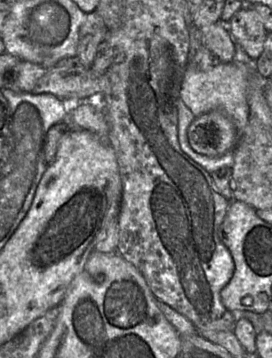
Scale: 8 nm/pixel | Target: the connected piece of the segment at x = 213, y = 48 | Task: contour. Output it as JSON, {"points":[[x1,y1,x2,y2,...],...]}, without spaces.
{"points":[[221,21,199,29,202,46,210,50,218,62,230,63,236,58,236,44]]}

